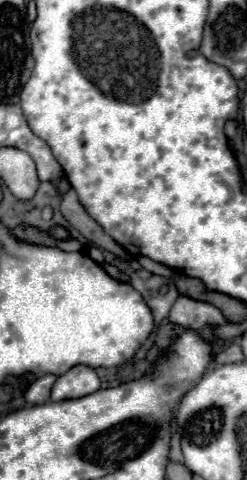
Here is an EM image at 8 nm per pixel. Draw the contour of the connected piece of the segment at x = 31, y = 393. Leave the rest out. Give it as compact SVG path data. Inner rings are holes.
M50 373L38 377L38 379L26 389L26 393L24 393L26 401L32 403L32 405L46 403L46 401L50 399L50 389L52 389L54 381L56 381L56 375L50 375Z

